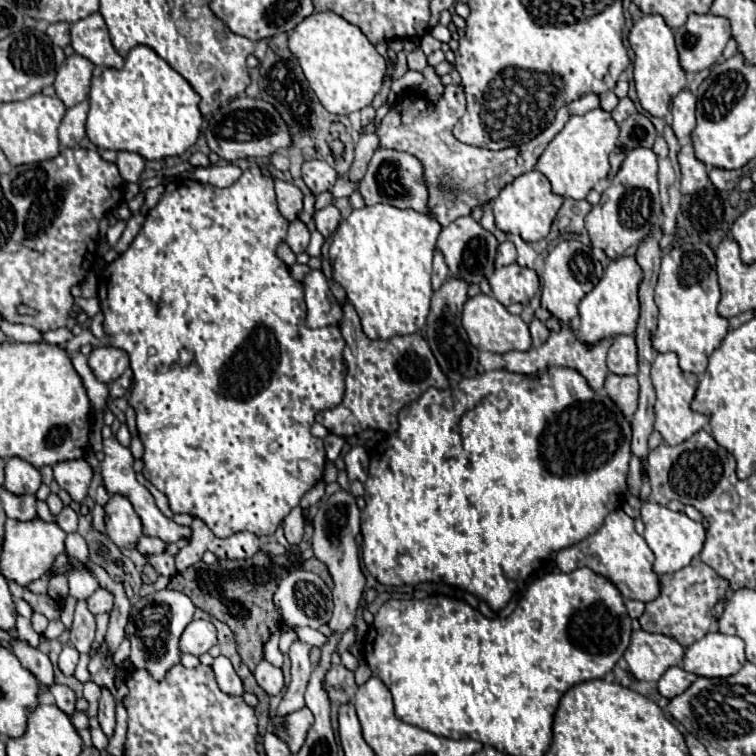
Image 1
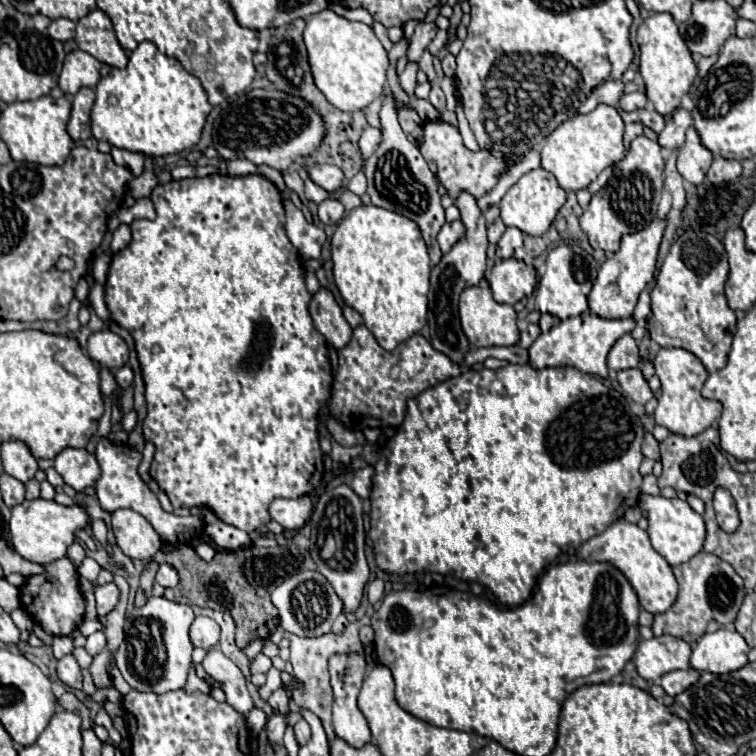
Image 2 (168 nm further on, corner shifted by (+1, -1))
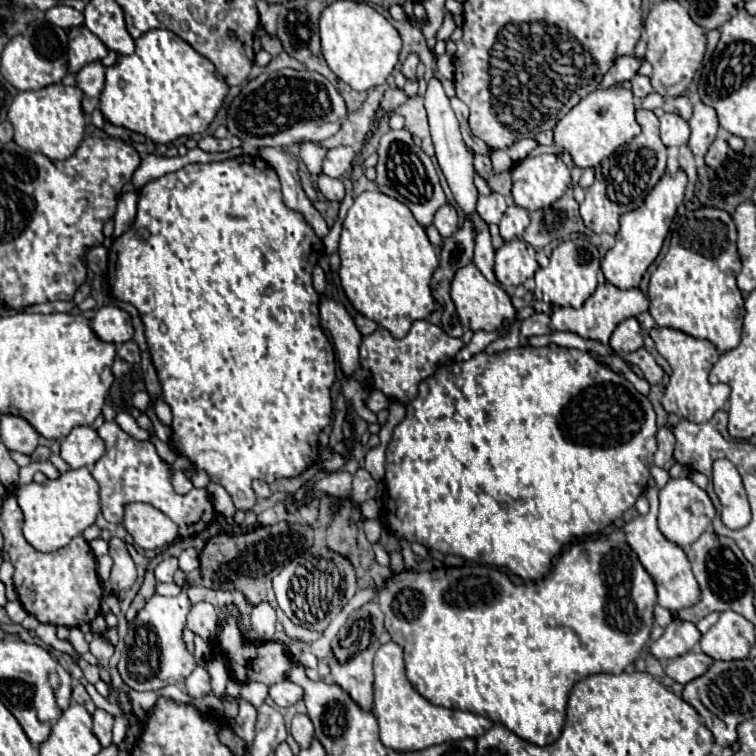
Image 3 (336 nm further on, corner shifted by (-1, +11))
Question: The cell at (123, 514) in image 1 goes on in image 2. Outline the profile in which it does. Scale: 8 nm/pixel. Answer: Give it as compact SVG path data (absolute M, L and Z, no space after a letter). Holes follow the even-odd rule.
M128 508L112 512L112 532L116 536L118 548L130 558L152 560L162 546L160 536L154 532L148 520Z

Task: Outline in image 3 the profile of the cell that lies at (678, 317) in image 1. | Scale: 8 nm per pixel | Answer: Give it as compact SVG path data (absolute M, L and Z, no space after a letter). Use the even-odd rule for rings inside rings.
M698 208L692 212L684 212L672 224L670 248L650 276L648 312L652 314L658 326L676 328L694 338L710 340L720 352L732 350L740 344L742 322L744 322L744 298L736 286L736 276L740 268L742 268L742 262L736 248L736 226L732 216L720 208Z

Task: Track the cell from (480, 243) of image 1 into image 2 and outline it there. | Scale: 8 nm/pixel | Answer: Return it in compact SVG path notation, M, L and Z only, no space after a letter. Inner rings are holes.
M456 220L456 222L452 222L452 224L446 222L446 224L442 226L440 234L438 234L438 244L440 244L442 252L446 254L464 234L466 234L466 228L464 228L462 220Z

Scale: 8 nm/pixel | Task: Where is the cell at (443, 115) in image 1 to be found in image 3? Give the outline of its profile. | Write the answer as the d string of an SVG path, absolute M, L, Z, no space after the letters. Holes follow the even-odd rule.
M634 54L620 56L620 60L614 60L612 68L606 72L602 84L604 84L604 86L612 86L612 84L616 84L616 82L626 82L626 80L630 80L630 78L638 72L640 64L642 64L642 60L638 60Z

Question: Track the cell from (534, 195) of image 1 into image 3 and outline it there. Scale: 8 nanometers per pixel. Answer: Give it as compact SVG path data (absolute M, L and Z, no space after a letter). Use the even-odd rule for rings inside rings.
M528 156L512 170L512 196L518 206L540 210L556 202L568 190L570 180L570 170L560 156Z

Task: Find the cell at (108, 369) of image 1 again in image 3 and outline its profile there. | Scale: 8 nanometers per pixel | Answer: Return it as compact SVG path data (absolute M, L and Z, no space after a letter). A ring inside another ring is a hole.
M106 304L96 312L96 316L92 318L92 330L98 334L100 340L114 344L128 342L134 334L130 314L114 304Z

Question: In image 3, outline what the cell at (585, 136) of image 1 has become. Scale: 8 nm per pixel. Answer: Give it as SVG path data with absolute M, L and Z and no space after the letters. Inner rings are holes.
M598 88L582 98L556 126L554 126L554 142L562 146L578 168L598 166L604 158L608 158L616 148L630 142L640 134L640 124L636 122L636 106L632 90L628 88Z

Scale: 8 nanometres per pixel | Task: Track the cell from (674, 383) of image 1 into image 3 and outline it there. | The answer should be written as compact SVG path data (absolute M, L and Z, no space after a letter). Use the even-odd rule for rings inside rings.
M654 326L650 330L650 338L654 340L654 346L658 354L672 366L672 376L666 386L662 406L670 414L678 414L690 422L708 422L716 410L722 410L726 400L730 398L728 384L710 384L708 372L718 360L718 350L712 342L700 340L694 336L688 336L686 332L674 330L674 328L662 328Z

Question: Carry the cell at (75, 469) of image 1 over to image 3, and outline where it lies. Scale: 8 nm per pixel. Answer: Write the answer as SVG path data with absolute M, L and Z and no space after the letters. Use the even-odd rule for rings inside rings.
M76 426L62 442L60 456L70 468L92 466L104 454L104 440L92 426Z

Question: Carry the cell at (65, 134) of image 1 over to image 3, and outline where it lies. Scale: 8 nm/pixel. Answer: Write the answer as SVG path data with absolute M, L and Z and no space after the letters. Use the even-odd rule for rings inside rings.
M100 60L86 64L78 74L76 74L78 88L84 92L82 108L86 114L92 114L92 110L98 106L102 88L104 88L104 64Z

